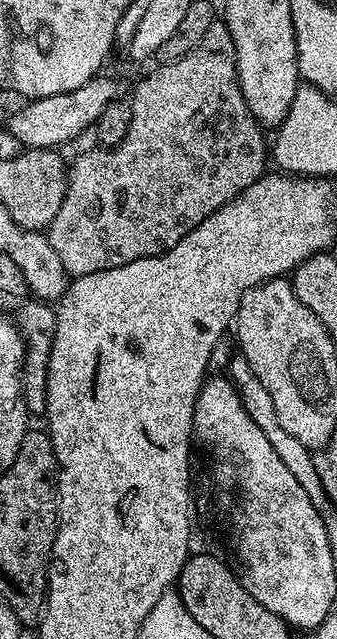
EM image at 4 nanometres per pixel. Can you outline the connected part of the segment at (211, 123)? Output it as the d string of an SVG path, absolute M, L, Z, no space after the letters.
M215 21L211 25L211 29L207 29L207 33L203 33L203 41L199 45L195 45L195 49L191 49L191 53L172 61L162 62L157 66L161 67L155 68L150 75L143 76L133 91L131 129L127 129L127 137L123 137L121 144L112 149L85 151L74 163L72 160L71 166L68 168L63 205L59 209L59 213L55 213L55 221L51 221L51 225L47 228L47 234L51 249L55 249L55 253L59 253L59 261L63 261L63 269L71 277L99 273L103 269L115 269L119 265L127 265L131 261L155 257L164 251L169 251L175 245L179 245L179 241L183 241L183 237L187 237L187 233L191 233L191 229L195 229L204 219L211 217L211 213L215 213L220 207L227 205L232 199L236 199L243 193L243 189L247 189L247 185L251 185L256 179L266 174L266 132L251 113L251 109L243 97L243 89L239 85L237 76L235 41L225 22Z

